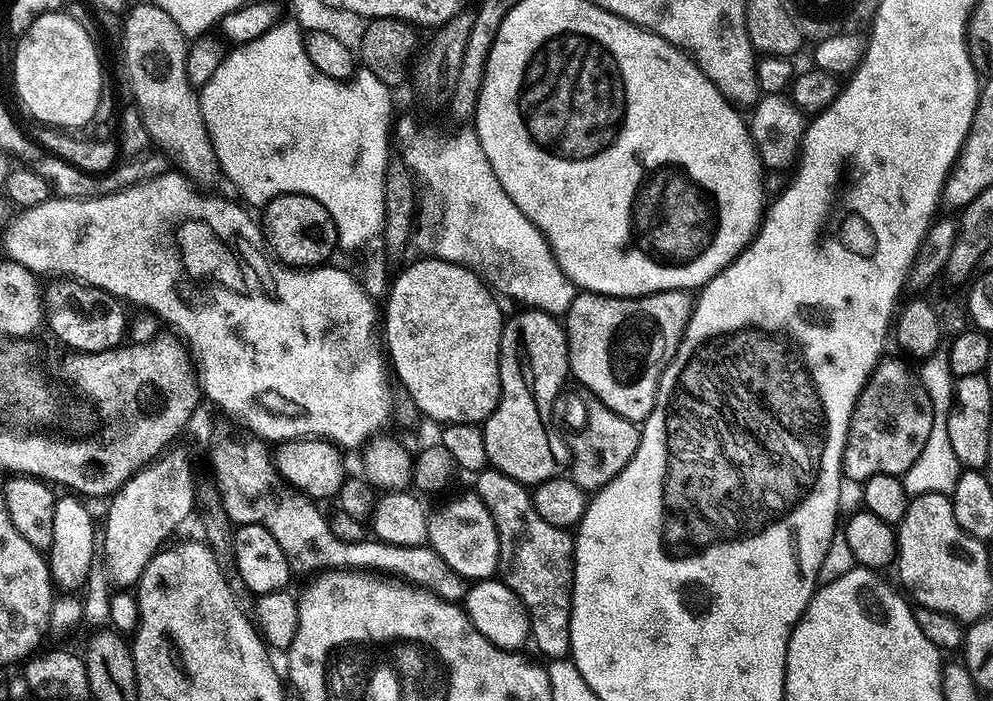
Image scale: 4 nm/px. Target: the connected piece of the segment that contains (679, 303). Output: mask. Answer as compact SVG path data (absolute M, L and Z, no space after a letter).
M684 290L655 292L649 296L603 296L597 292L577 291L566 313L568 366L571 375L574 380L576 376L583 391L591 392L603 404L610 406L614 414L633 422L642 422L650 410L654 410L660 379L678 350L693 307L693 297Z

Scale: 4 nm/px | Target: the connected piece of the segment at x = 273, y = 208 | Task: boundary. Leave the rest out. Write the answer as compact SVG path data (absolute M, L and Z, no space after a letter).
M286 194L263 205L262 212L264 212L264 220L262 219L264 239L273 257L279 263L286 264L289 268L315 268L331 261L328 259L331 258L332 251L337 251L338 248L336 227L332 221L332 216L326 210L326 206L322 206L322 202L302 194Z

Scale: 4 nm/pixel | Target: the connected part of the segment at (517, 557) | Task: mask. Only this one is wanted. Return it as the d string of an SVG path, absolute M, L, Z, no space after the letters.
M485 470L475 477L474 491L493 515L498 532L499 579L514 590L528 610L532 623L531 643L549 661L563 660L572 651L572 570L574 536L571 531L550 526L532 504L529 489L514 478L495 470Z

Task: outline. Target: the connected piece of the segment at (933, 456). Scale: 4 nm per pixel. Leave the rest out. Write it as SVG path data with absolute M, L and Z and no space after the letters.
M940 346L931 355L924 358L918 368L922 386L926 389L928 396L930 396L930 402L932 402L933 414L931 429L928 431L924 447L909 470L902 476L904 489L910 496L922 493L942 493L950 496L962 471L960 463L954 455L954 450L951 449L946 425L946 422L949 421L949 411L952 409L953 386L955 384L955 375L951 370L949 356L949 349Z

